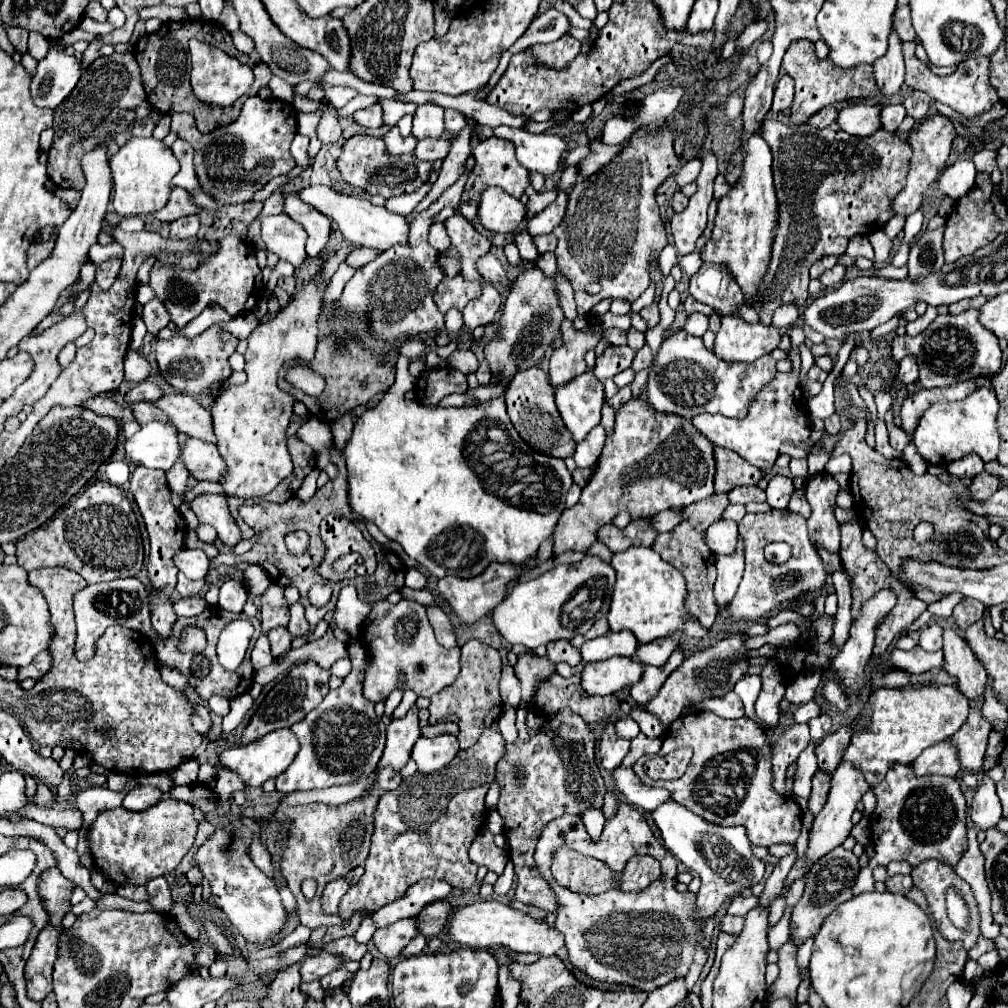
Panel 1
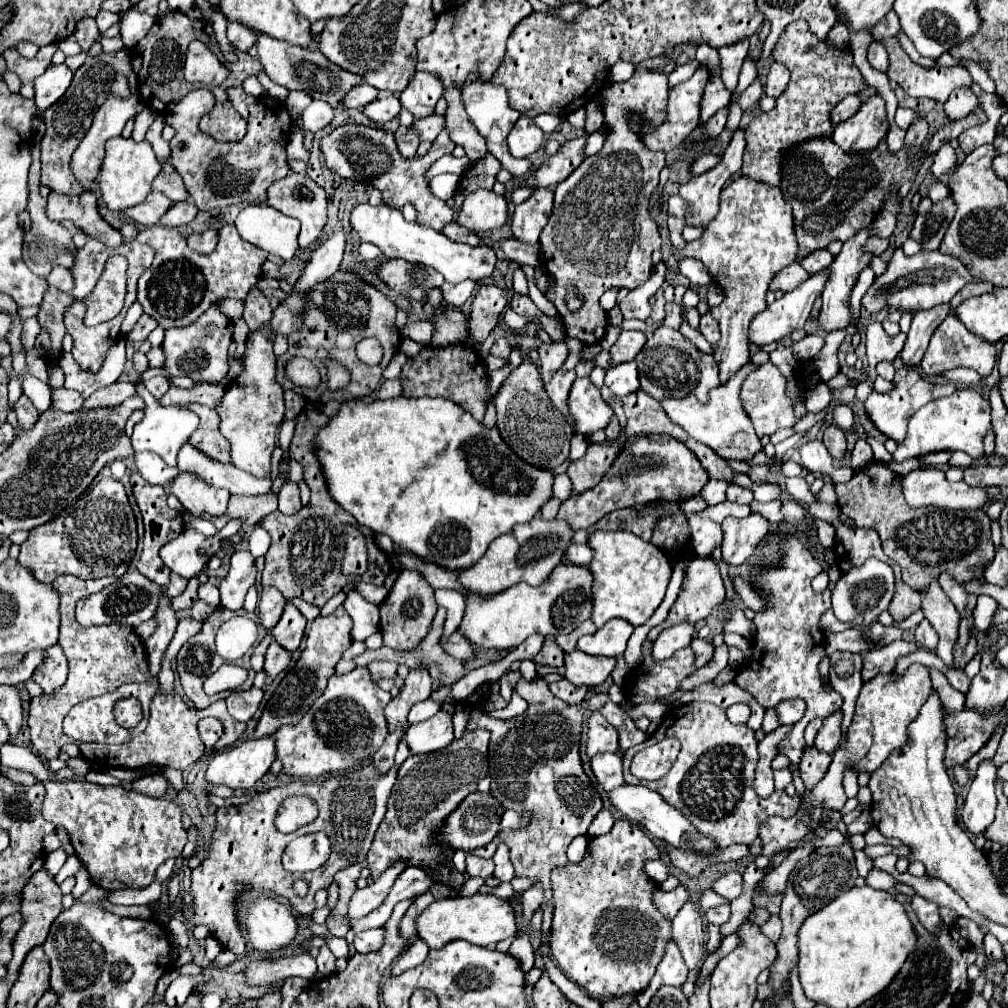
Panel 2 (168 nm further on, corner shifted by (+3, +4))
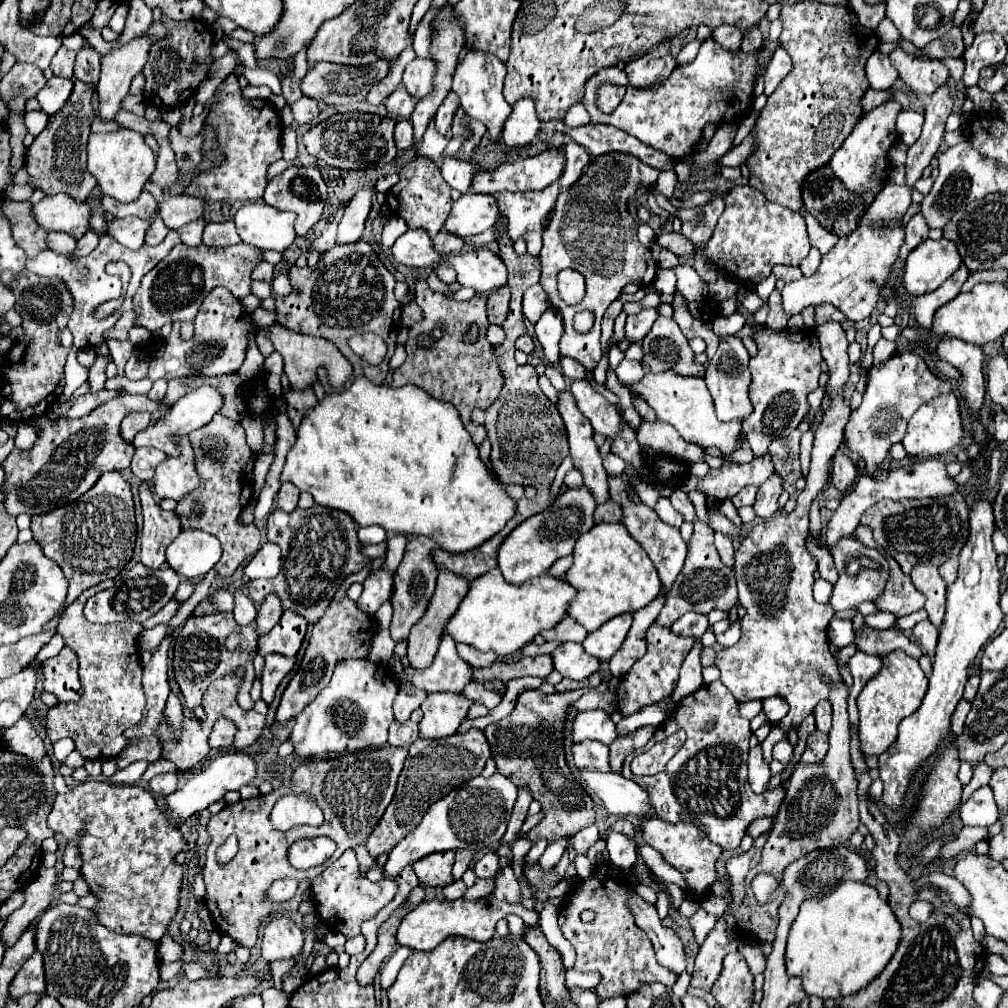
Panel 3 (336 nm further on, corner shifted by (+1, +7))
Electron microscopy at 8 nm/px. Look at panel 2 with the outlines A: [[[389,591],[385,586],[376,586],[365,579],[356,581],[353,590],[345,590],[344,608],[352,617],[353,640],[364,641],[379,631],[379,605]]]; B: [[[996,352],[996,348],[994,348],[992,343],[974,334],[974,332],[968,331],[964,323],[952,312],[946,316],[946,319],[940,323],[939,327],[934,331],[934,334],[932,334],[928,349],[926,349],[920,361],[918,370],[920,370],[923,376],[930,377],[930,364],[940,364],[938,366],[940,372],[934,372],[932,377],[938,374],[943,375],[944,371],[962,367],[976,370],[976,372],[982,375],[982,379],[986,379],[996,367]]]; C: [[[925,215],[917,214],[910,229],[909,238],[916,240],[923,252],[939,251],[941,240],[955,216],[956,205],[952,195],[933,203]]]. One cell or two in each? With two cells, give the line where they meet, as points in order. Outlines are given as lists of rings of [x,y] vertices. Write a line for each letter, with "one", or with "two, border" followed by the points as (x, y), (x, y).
A: two, border (353, 589), (366, 599), (378, 606)
B: one
C: one

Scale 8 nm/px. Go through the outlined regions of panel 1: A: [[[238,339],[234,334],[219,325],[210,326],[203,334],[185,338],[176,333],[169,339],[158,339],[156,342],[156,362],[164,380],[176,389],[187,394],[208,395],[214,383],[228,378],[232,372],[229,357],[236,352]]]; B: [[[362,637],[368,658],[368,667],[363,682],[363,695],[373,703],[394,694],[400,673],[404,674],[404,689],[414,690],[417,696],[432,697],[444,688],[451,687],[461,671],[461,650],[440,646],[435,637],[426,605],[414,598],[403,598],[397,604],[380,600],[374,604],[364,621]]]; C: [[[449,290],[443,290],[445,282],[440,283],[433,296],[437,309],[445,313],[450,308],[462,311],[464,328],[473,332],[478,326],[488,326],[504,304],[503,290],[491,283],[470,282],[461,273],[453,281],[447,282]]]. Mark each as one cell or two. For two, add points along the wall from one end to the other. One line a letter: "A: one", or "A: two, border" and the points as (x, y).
A: one
B: one
C: two, border (482, 285), (481, 294), (471, 300), (462, 311)

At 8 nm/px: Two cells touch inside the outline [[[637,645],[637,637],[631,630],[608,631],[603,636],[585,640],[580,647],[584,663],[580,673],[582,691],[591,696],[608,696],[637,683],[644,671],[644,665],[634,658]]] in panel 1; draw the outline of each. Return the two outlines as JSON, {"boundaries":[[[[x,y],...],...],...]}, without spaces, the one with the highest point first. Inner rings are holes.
{"boundaries":[[[[631,630],[608,631],[603,636],[585,640],[580,647],[583,663],[600,662],[613,657],[634,657],[638,645]]],[[[613,657],[600,662],[584,663],[580,673],[582,691],[591,696],[614,695],[618,690],[630,688],[643,676],[644,665],[634,657]]]]}

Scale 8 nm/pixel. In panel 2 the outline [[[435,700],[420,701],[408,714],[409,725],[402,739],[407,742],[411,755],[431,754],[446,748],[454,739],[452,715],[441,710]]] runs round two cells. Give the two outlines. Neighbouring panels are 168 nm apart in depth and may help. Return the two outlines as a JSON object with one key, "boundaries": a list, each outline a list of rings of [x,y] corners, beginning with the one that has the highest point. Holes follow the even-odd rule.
{"boundaries":[[[[427,699],[420,701],[410,710],[408,714],[408,722],[411,724],[418,724],[423,720],[428,720],[431,716],[434,716],[437,712],[441,710],[441,704],[435,702],[435,700]]],[[[439,711],[434,716],[431,716],[431,718],[428,718],[428,720],[406,726],[407,732],[406,735],[403,735],[402,739],[407,742],[411,755],[431,754],[436,752],[436,750],[446,748],[448,744],[452,743],[455,740],[452,719],[452,715],[445,711]]]]}

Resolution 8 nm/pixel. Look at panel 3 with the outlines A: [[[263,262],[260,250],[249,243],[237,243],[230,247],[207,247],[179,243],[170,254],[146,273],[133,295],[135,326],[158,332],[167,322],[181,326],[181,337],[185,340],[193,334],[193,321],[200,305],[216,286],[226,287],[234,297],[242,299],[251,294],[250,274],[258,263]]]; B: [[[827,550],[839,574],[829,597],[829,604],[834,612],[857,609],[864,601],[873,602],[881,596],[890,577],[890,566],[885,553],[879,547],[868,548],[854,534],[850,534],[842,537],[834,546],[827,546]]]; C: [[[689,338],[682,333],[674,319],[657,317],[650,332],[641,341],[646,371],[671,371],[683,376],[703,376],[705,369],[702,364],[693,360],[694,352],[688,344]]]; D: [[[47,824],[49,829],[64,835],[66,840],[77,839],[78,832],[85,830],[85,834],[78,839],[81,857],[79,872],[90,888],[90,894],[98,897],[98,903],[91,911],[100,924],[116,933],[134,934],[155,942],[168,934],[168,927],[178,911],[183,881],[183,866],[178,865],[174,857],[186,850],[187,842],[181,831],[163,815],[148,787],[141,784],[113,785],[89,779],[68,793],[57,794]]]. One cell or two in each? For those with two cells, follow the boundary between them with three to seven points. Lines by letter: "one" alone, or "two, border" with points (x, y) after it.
A: one
B: one
C: one
D: one

